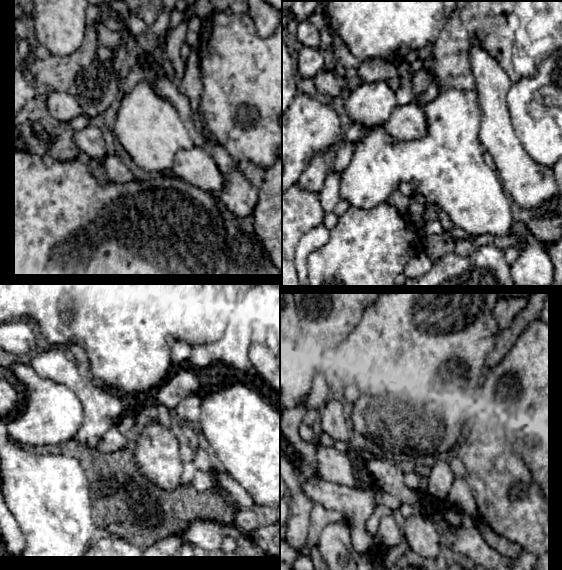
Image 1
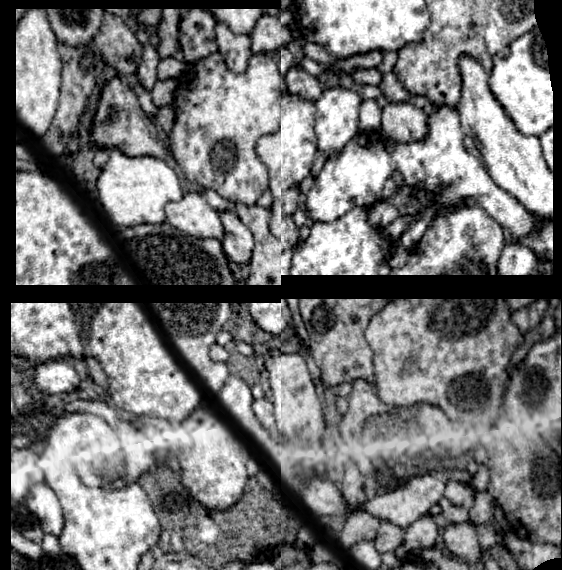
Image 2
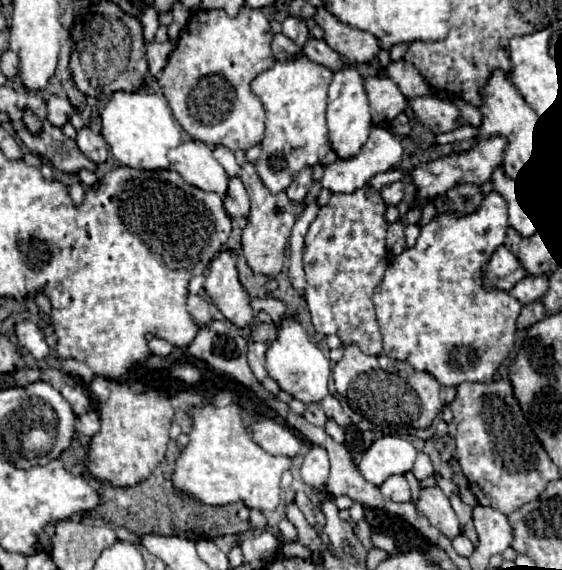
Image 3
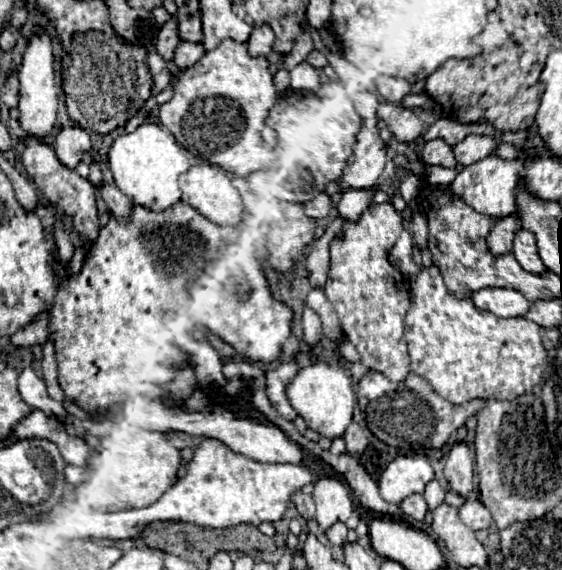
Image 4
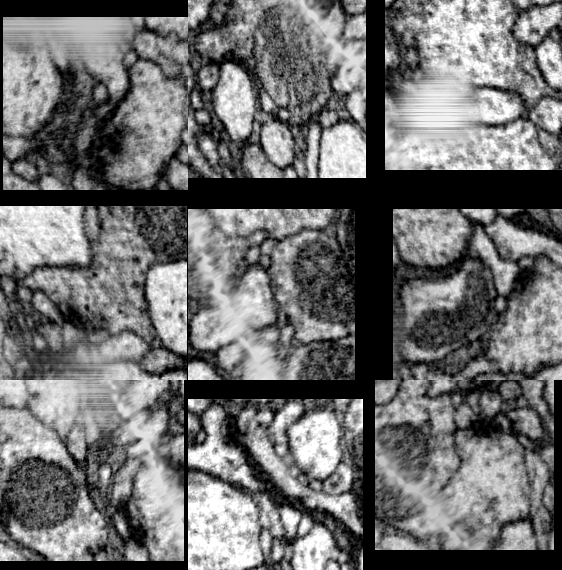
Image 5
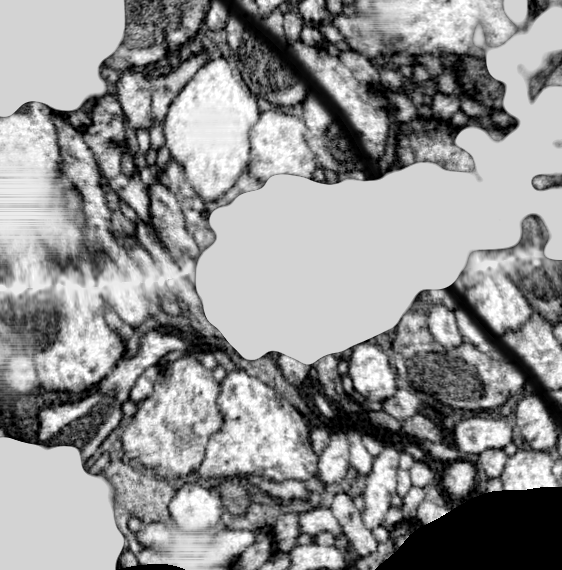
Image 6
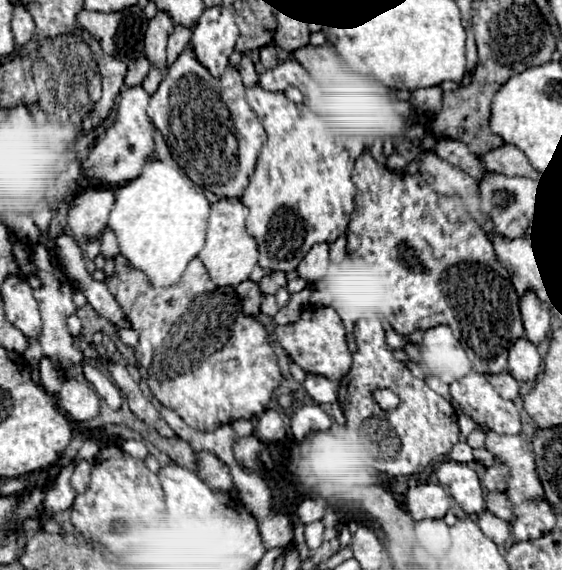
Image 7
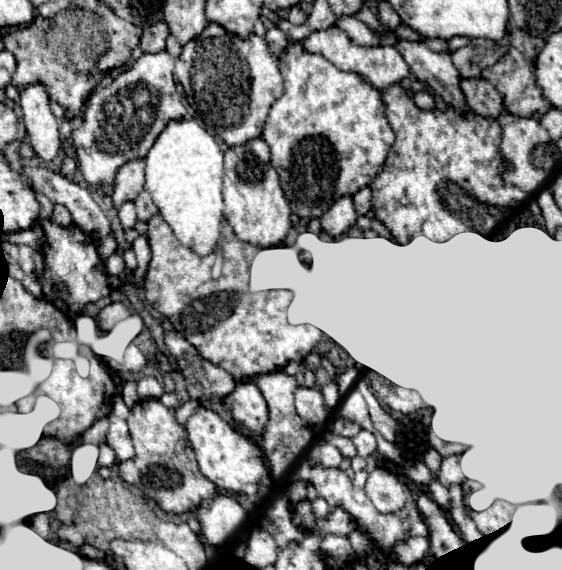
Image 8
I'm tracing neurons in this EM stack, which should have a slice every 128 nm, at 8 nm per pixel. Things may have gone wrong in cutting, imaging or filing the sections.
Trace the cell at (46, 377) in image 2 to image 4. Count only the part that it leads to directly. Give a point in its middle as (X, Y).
(33, 390)

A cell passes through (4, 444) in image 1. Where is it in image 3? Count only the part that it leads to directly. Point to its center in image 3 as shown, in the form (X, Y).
(19, 503)

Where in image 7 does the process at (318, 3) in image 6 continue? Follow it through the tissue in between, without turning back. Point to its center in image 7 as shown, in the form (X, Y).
(268, 54)

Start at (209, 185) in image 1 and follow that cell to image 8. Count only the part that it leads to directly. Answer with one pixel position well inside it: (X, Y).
(255, 207)

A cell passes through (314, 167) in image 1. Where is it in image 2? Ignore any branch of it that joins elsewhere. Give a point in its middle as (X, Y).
(286, 203)

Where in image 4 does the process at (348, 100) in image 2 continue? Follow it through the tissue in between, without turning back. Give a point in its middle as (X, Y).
(366, 166)

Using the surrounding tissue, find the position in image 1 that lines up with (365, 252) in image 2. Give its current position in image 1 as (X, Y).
(387, 250)

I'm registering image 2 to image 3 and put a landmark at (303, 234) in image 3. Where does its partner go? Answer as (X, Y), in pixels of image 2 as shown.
(289, 267)

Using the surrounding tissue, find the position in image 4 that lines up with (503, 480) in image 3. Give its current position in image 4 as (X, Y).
(512, 500)

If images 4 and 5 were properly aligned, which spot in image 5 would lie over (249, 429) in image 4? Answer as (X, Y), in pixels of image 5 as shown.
(238, 465)

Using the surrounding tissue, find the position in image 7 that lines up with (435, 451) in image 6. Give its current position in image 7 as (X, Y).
(376, 518)

